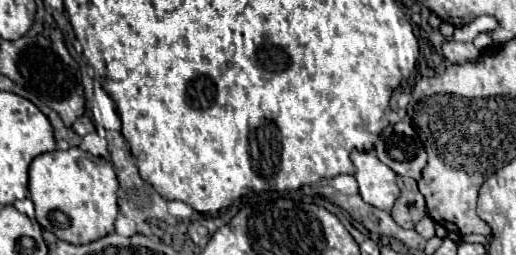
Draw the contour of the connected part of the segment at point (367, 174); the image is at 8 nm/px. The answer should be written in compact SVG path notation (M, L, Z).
M354 150L350 158L356 166L354 176L358 180L362 200L388 212L394 200L400 196L400 190L396 186L396 174L386 164L382 164L374 152Z

